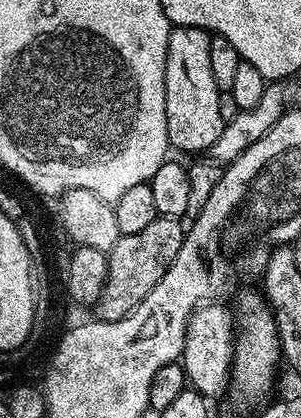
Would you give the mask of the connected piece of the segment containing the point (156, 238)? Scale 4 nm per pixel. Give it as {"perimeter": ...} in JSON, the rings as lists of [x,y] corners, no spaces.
{"perimeter":[[[158,218],[151,222],[151,226],[139,230],[139,234],[120,236],[115,242],[115,246],[109,249],[105,261],[103,299],[100,301],[102,304],[99,316],[102,321],[119,320],[124,316],[132,316],[147,298],[147,294],[151,294],[151,290],[155,290],[155,286],[163,278],[163,274],[167,274],[171,262],[177,257],[181,249],[183,239],[183,224],[181,228],[181,223],[182,221],[177,218]]]}

